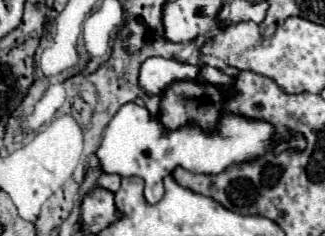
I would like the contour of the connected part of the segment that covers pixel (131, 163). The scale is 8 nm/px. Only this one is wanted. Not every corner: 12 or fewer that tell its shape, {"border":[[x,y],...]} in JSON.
{"border":[[124,104],[96,156],[156,204],[182,166],[218,174],[270,148],[272,126],[222,116],[216,134],[168,132]]}

